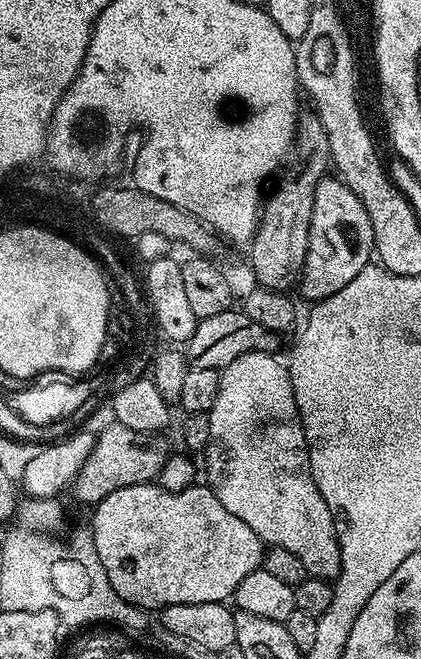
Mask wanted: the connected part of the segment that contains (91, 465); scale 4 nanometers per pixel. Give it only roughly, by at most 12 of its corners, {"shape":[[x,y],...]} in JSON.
{"shape":[[109,422],[74,481],[94,506],[122,486],[155,481],[163,435]]}

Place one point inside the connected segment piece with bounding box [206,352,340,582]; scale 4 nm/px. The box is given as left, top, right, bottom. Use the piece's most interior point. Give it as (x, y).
(258, 466)

